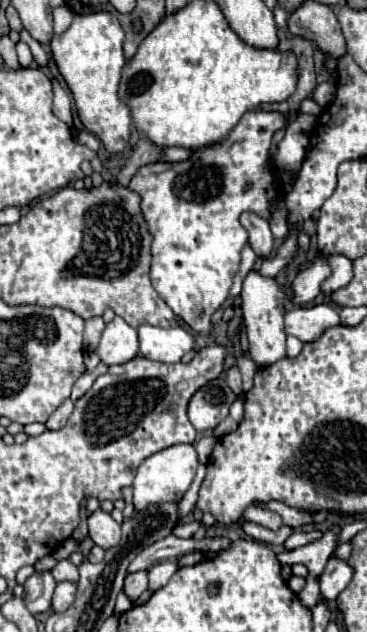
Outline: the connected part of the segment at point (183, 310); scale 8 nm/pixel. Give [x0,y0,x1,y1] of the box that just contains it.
[127,111,285,335]

